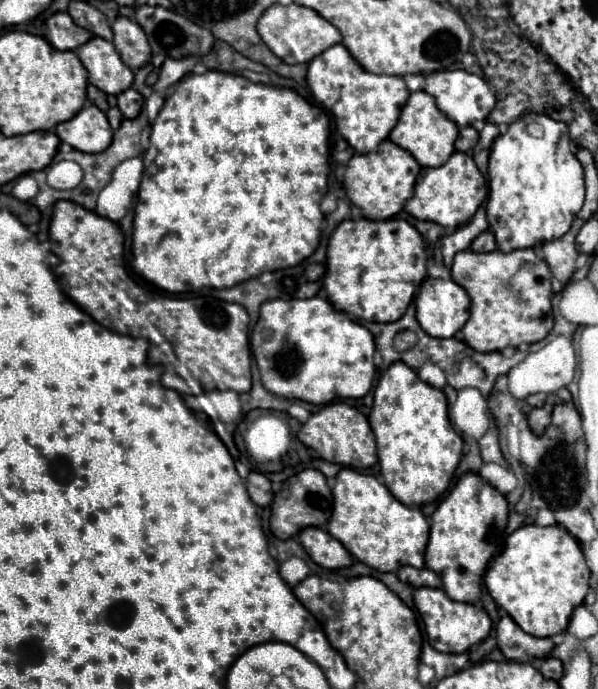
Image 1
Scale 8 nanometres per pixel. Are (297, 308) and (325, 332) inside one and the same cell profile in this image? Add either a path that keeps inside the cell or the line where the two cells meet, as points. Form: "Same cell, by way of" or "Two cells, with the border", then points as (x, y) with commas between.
Same cell, by way of (301, 336), (321, 339)

